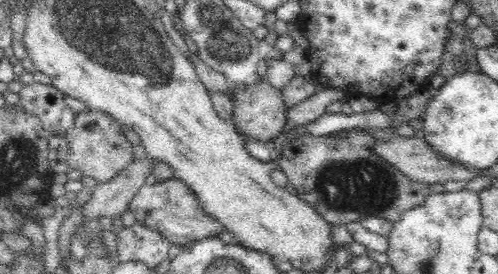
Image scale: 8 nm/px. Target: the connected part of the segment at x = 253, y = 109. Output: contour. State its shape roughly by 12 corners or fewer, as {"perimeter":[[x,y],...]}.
{"perimeter":[[267,78],[233,91],[239,134],[269,144],[287,127],[282,91]]}

